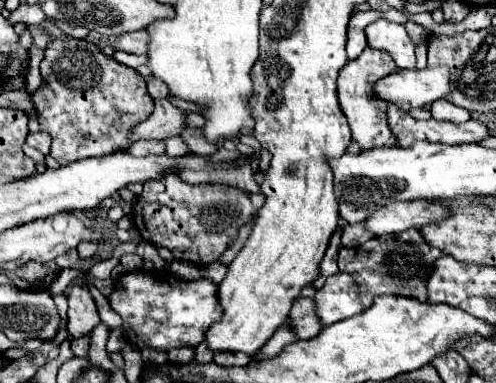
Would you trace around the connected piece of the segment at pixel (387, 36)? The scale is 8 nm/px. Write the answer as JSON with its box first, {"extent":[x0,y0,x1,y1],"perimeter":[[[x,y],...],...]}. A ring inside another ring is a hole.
{"extent":[366,18,416,70],"perimeter":[[[380,18],[366,28],[366,38],[368,38],[368,46],[386,50],[394,58],[394,62],[400,70],[414,68],[414,64],[416,64],[414,46],[402,24],[394,24],[394,22]]]}

